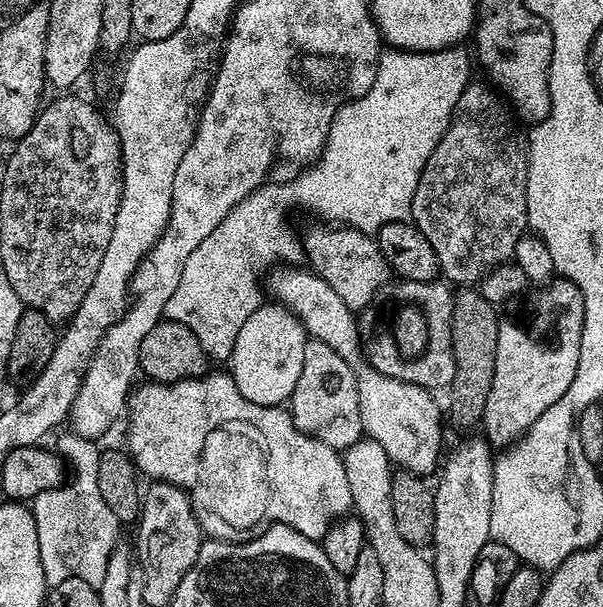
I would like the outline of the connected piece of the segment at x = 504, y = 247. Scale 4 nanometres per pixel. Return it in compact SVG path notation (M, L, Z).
M469 84L462 92L456 109L452 111L452 123L449 124L448 131L444 133L442 140L434 148L430 160L426 160L426 168L418 180L418 188L414 192L414 200L412 201L411 221L422 232L422 236L426 236L426 240L430 240L430 248L434 248L434 252L440 261L440 273L449 283L464 282L460 284L476 284L483 280L486 275L491 274L497 266L511 263L516 245L526 237L526 231L529 229L528 205L526 204L528 143L522 130L520 134L519 128L516 127L517 119L514 117L513 111L506 105L505 99L491 85L488 86Z

